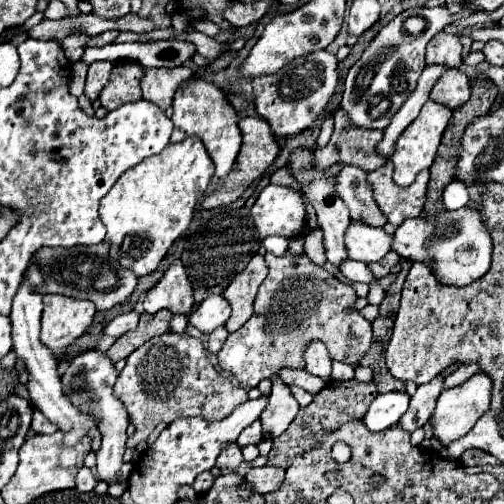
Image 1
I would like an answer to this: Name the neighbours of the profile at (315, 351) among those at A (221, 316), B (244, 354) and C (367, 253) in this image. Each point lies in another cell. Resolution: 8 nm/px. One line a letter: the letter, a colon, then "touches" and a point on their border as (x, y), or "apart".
A: apart
B: touches (310, 345)
C: apart

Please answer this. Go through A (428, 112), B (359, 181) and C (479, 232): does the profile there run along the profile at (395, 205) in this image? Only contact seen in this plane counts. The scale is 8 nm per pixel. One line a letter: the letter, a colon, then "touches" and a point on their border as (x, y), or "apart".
A: touches (404, 186)
B: touches (374, 200)
C: touches (408, 218)

